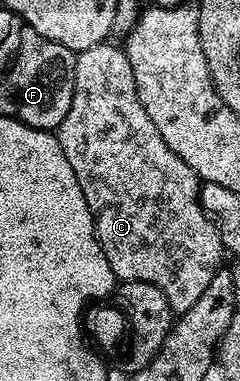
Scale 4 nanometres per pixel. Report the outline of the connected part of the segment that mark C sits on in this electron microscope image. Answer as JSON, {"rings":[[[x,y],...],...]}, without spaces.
{"rings":[[[102,43],[77,53],[75,91],[71,99],[71,111],[67,111],[67,119],[63,119],[61,128],[56,130],[57,138],[63,147],[63,155],[67,155],[67,163],[71,163],[71,171],[75,171],[75,179],[79,179],[79,187],[87,199],[87,207],[93,212],[93,229],[97,233],[97,242],[103,255],[107,255],[107,263],[111,263],[114,278],[121,283],[142,281],[159,287],[159,291],[163,291],[163,295],[167,295],[167,303],[173,308],[174,314],[180,315],[186,313],[191,307],[195,307],[199,295],[203,295],[207,283],[211,283],[211,275],[215,275],[215,271],[222,268],[221,236],[216,225],[201,209],[202,182],[197,173],[191,171],[191,167],[187,167],[187,163],[183,163],[183,159],[179,159],[179,155],[175,155],[175,151],[171,151],[171,147],[167,147],[167,143],[163,143],[163,135],[159,135],[155,123],[151,123],[151,115],[147,115],[147,111],[139,103],[135,91],[135,79],[131,75],[131,63],[127,59],[124,48],[117,46],[116,49],[115,46],[109,44]]]}

